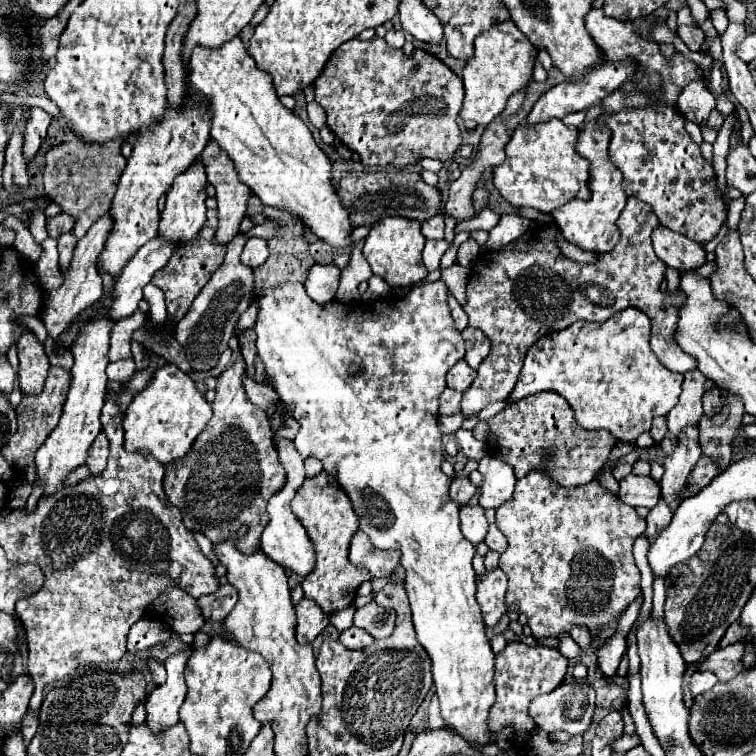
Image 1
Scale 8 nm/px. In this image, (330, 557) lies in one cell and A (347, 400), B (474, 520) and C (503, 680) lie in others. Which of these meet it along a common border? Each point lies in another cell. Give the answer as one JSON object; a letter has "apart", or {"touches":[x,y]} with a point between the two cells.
{"A":{"touches":[345,493]},"B":"apart","C":"apart"}

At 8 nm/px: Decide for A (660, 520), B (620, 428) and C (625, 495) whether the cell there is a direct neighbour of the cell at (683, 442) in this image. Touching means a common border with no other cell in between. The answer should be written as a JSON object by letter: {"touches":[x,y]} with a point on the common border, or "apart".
{"A":{"touches":[667,503]},"B":"apart","C":{"touches":[660,488]}}

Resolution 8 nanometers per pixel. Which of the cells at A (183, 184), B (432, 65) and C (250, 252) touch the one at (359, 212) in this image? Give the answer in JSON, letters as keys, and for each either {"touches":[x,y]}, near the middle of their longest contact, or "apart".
{"A":"apart","B":{"touches":[386,169]},"C":"apart"}

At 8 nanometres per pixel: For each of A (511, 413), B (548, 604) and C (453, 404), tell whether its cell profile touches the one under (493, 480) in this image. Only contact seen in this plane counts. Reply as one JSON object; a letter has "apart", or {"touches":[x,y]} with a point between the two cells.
{"A":{"touches":[505,463]},"B":{"touches":[512,495]},"C":"apart"}

